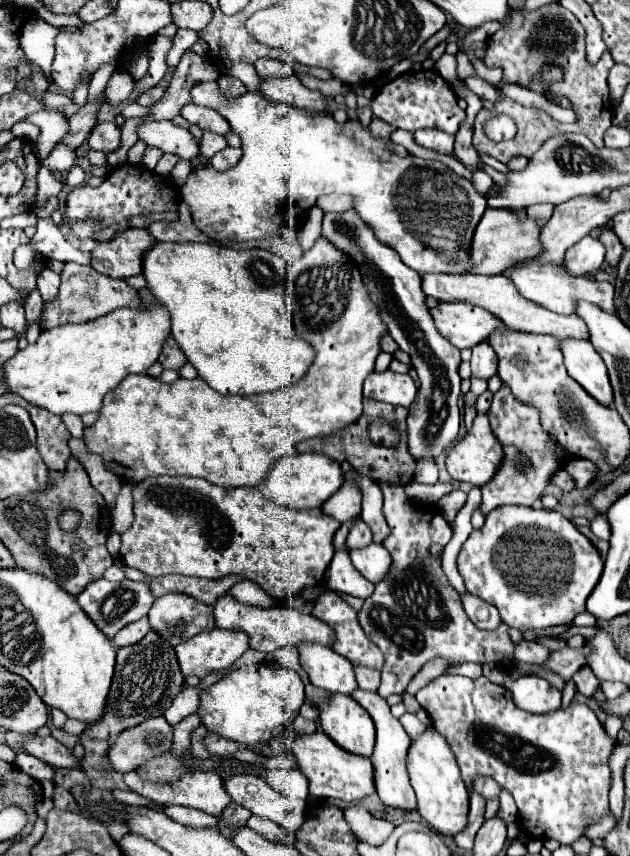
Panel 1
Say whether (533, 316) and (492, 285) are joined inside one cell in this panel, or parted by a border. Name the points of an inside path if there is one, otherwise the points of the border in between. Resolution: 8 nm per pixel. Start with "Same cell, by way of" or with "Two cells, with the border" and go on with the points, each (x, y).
Same cell, by way of (513, 303)

